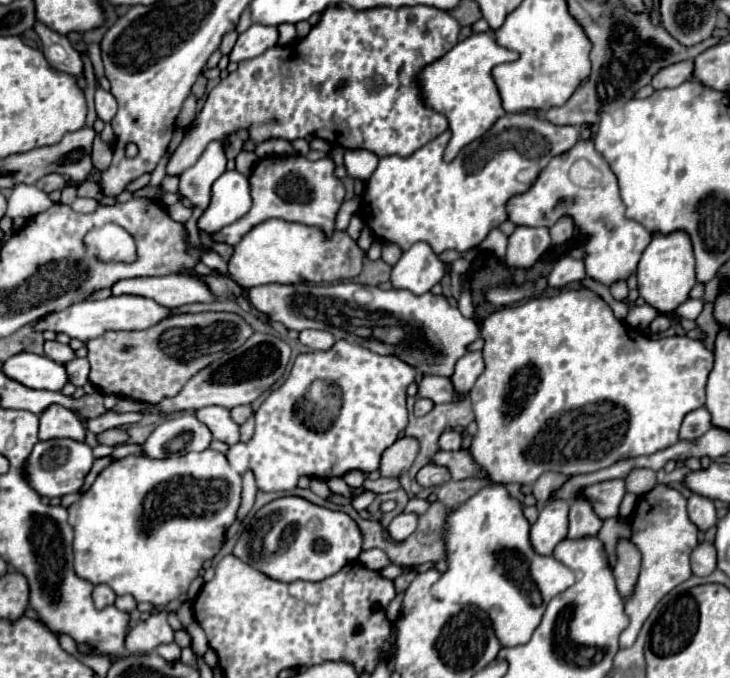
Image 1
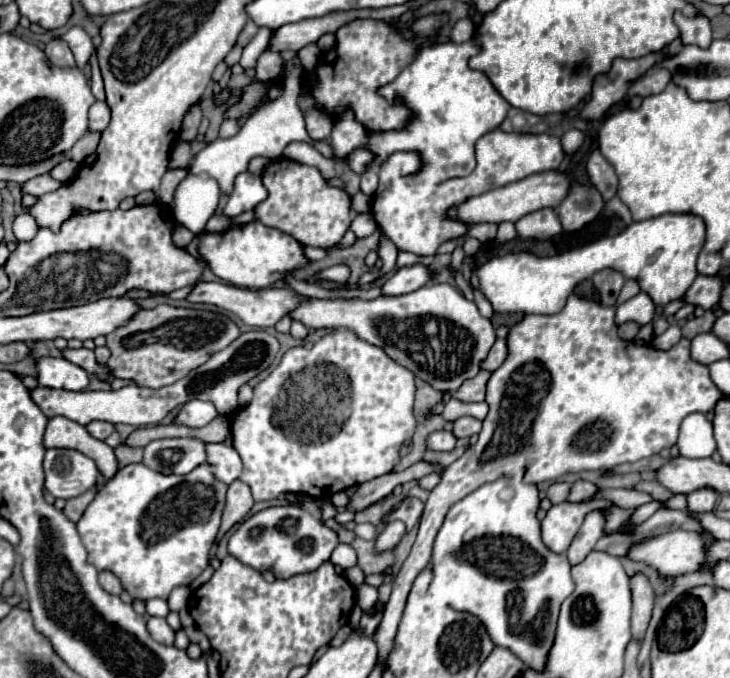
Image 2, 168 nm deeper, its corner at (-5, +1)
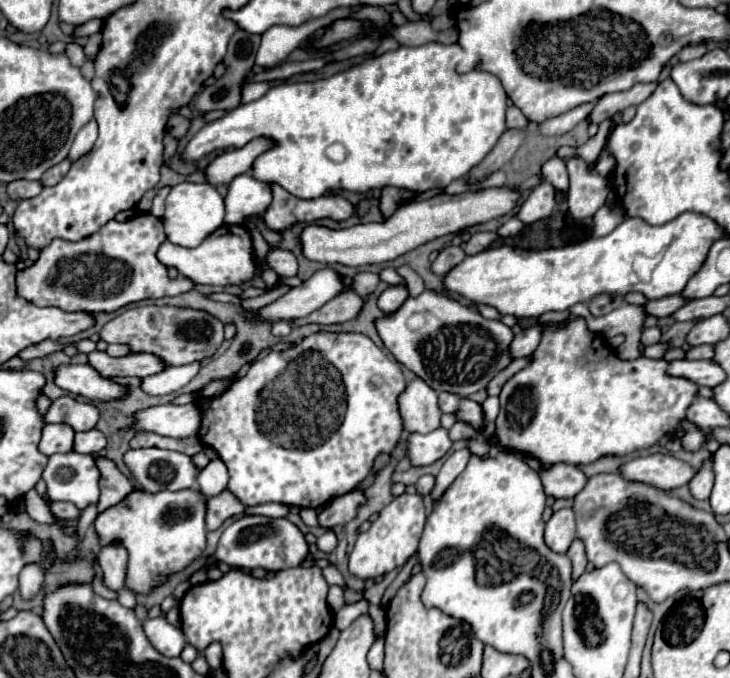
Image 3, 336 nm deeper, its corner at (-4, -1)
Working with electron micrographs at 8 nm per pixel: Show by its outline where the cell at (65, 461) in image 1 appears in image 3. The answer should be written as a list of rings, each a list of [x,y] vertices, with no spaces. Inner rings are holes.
[[[57,453],[49,457],[43,471],[47,495],[53,501],[69,501],[79,511],[99,499],[99,469],[93,455]]]

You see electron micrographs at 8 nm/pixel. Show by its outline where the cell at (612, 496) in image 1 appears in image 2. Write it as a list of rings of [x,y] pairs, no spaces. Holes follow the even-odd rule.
[[[576,481],[570,489],[568,501],[570,503],[584,503],[584,501],[592,501],[594,495],[598,493],[598,485],[592,481]]]

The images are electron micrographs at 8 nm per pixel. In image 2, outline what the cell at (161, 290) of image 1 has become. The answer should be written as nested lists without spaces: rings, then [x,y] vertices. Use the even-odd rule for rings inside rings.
[[[198,281],[194,285],[194,289],[190,291],[190,295],[186,297],[186,301],[190,301],[190,303],[210,303],[210,305],[222,307],[226,311],[232,311],[232,313],[240,315],[240,319],[246,325],[252,325],[252,327],[274,327],[280,321],[280,317],[284,317],[286,313],[290,313],[298,305],[300,299],[302,299],[302,295],[298,295],[292,289],[252,291],[252,289],[240,289],[236,285],[218,283],[218,281]]]

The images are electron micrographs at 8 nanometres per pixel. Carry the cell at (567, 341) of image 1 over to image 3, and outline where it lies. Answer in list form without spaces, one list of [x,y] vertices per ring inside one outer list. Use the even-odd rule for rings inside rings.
[[[569,317],[565,327],[547,327],[537,351],[533,353],[533,363],[505,383],[499,395],[501,413],[495,431],[499,445],[491,447],[489,441],[469,439],[467,447],[479,457],[495,455],[503,447],[515,449],[537,457],[545,467],[553,463],[591,463],[603,455],[627,455],[635,449],[647,449],[659,443],[665,433],[681,425],[687,407],[697,397],[695,383],[681,377],[669,377],[665,369],[667,361],[663,359],[655,361],[639,357],[635,361],[621,361],[599,335],[587,329],[585,319]]]

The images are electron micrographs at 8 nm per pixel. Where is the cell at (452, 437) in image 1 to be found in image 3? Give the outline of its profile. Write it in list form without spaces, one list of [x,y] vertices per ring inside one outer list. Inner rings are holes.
[[[439,427],[427,435],[421,433],[411,433],[407,439],[407,459],[411,465],[421,467],[421,465],[431,465],[437,459],[441,459],[447,451],[451,449],[451,439],[449,431]]]

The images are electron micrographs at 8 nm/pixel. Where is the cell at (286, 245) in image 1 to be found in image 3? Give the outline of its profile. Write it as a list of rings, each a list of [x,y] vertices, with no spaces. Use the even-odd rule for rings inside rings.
[[[223,225],[195,249],[177,247],[177,245],[165,241],[157,249],[157,259],[165,267],[175,267],[181,275],[185,275],[193,283],[201,283],[201,285],[239,285],[239,283],[251,279],[257,271],[257,267],[253,263],[251,235],[243,225]]]

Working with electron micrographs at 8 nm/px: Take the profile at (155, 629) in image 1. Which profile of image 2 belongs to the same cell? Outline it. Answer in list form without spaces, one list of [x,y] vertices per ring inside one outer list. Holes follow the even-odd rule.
[[[150,617],[148,619],[148,631],[158,643],[164,643],[164,645],[174,643],[174,629],[162,617]]]

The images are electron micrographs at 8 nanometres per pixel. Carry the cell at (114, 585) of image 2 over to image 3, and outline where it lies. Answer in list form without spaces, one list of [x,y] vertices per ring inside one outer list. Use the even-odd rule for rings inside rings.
[[[111,541],[107,547],[101,547],[97,561],[103,569],[105,585],[113,591],[121,589],[127,575],[127,549],[119,541]]]

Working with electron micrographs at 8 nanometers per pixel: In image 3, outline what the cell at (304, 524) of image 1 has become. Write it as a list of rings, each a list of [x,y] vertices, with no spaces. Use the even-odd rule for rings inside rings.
[[[249,515],[233,521],[221,535],[215,557],[233,567],[241,567],[245,571],[255,567],[265,567],[269,571],[281,571],[289,567],[299,567],[307,557],[309,547],[303,533],[287,519],[269,519],[259,515]]]

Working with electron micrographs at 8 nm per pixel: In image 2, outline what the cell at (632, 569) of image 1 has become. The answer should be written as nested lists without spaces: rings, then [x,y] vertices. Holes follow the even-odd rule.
[[[636,573],[634,577],[630,577],[630,589],[632,589],[632,637],[642,639],[652,615],[654,591],[644,573]]]

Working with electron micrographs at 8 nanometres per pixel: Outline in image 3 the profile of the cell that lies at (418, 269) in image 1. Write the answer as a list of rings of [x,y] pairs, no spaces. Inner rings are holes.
[[[387,287],[381,295],[379,295],[379,309],[385,313],[385,315],[391,315],[395,313],[407,299],[407,291],[403,287]]]

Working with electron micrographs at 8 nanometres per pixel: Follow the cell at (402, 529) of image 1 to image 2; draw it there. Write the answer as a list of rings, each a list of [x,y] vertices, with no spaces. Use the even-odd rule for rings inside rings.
[[[392,521],[386,525],[386,529],[378,535],[376,539],[376,549],[378,551],[386,551],[394,545],[398,545],[402,539],[402,521]],[[384,543],[388,543],[388,547],[384,547]]]

